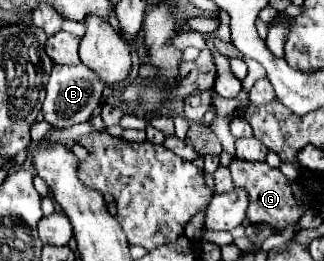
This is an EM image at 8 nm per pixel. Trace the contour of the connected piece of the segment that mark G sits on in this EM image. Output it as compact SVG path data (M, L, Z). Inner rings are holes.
M236 157L230 163L230 171L232 171L234 185L248 191L247 217L251 224L266 221L266 223L274 225L276 229L284 229L286 225L296 223L298 217L304 213L304 209L298 205L294 195L292 195L290 181L282 175L280 169L274 169L268 163L250 163L250 161Z

